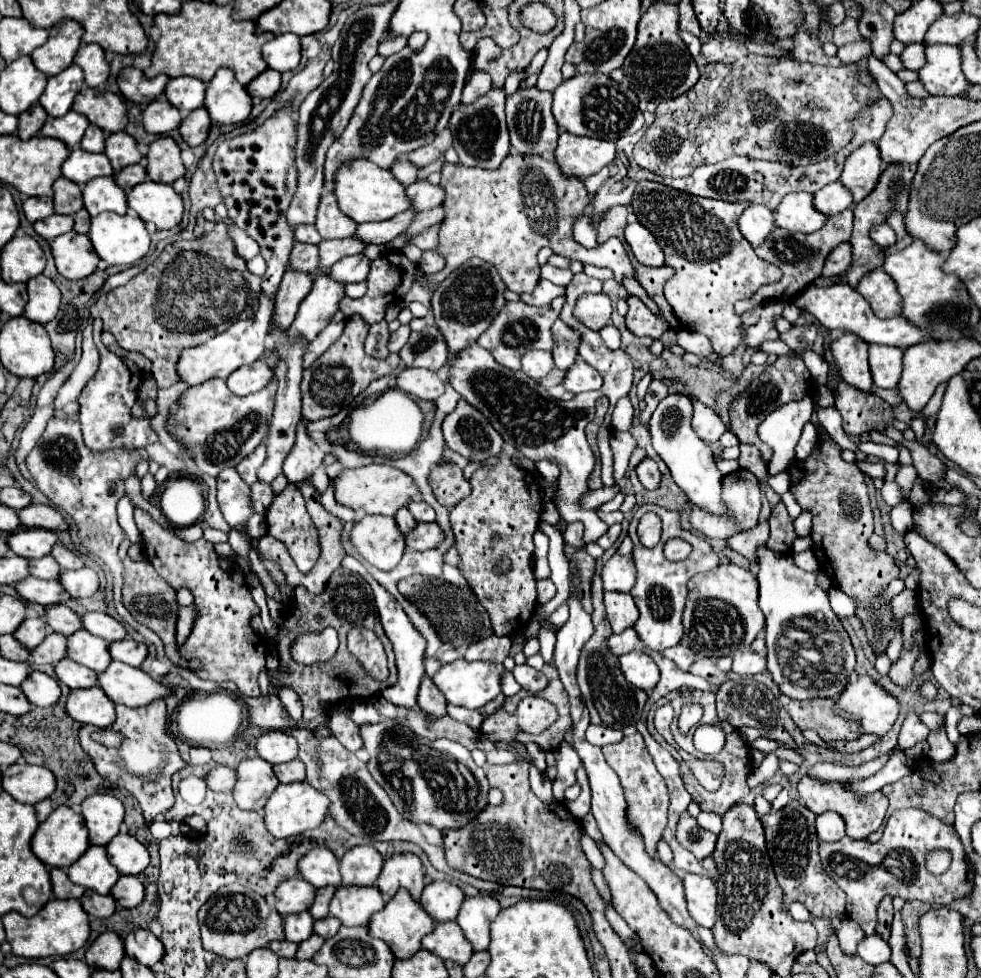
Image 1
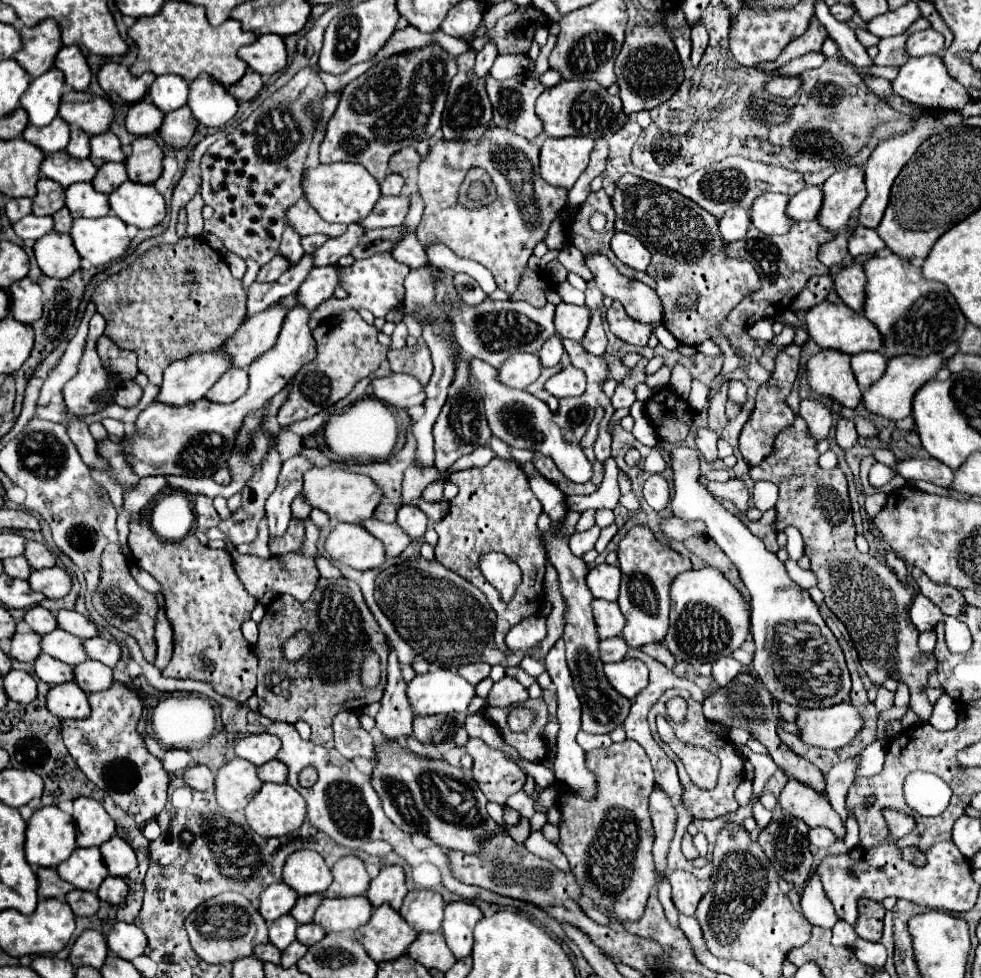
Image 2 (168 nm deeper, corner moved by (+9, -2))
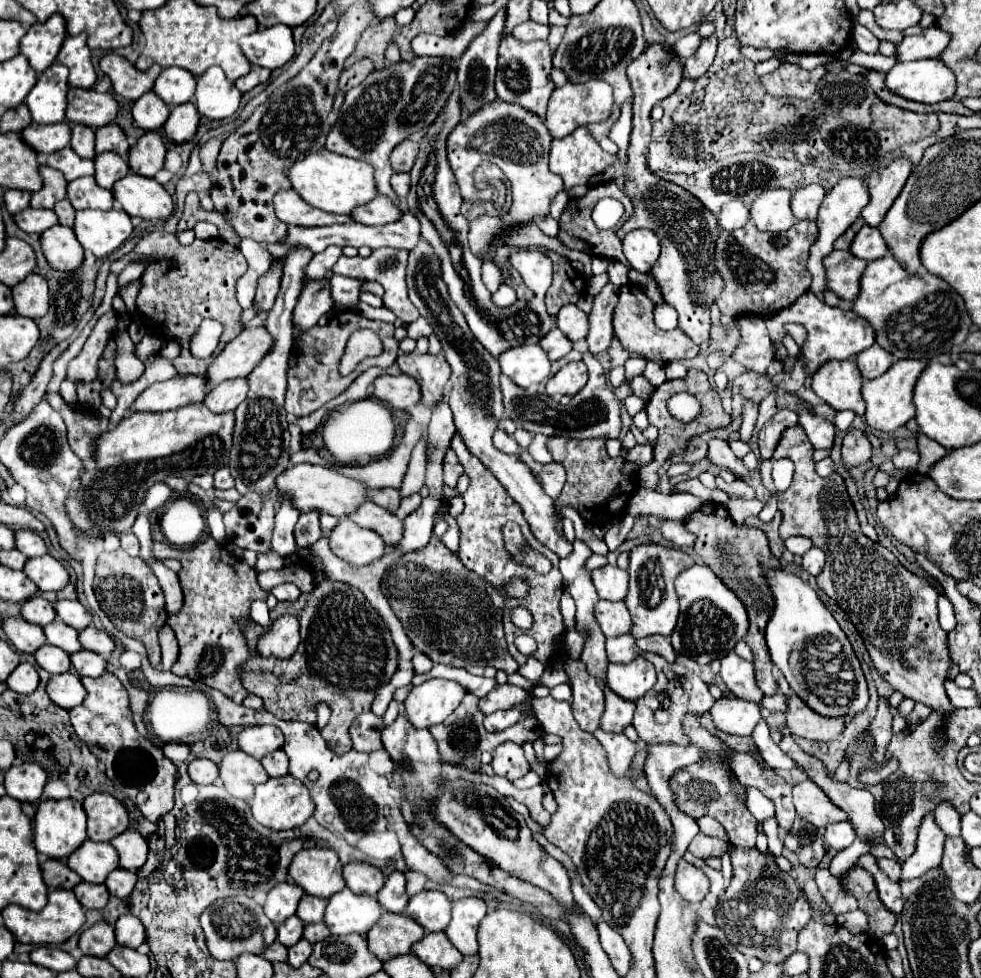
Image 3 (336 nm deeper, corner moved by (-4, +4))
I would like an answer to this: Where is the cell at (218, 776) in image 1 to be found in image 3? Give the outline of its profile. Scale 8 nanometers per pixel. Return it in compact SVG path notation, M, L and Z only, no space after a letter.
M196 758L188 766L188 776L194 784L214 784L214 780L218 778L218 766L212 760Z

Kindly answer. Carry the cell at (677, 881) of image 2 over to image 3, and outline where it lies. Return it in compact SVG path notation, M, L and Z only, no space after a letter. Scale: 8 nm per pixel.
M684 858L678 862L678 868L676 868L676 876L674 876L674 886L678 890L678 894L696 904L696 902L702 902L704 896L708 894L708 888L710 888L710 882L706 878L706 874L696 868L694 864L686 862Z

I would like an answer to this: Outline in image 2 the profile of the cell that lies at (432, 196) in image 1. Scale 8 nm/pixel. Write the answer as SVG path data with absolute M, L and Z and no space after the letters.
M399 194L399 196L381 196L375 210L371 216L361 220L359 224L365 226L367 230L371 228L387 228L387 226L399 226L403 224L407 212L409 212L409 196Z

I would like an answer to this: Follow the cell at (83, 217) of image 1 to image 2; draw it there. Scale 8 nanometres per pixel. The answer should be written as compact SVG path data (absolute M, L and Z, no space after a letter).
M61 208L59 212L55 212L55 214L53 214L53 220L55 220L55 232L71 232L73 218L71 218L71 214L67 212L67 208Z

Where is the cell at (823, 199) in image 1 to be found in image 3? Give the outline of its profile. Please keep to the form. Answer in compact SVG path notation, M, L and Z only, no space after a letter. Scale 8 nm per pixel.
M804 186L792 194L792 214L798 220L814 220L826 192L820 186Z

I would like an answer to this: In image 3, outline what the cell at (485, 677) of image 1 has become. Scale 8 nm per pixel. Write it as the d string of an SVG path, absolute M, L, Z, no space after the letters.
M444 678L426 680L414 686L404 700L404 712L414 728L430 728L442 724L462 702L466 690Z

